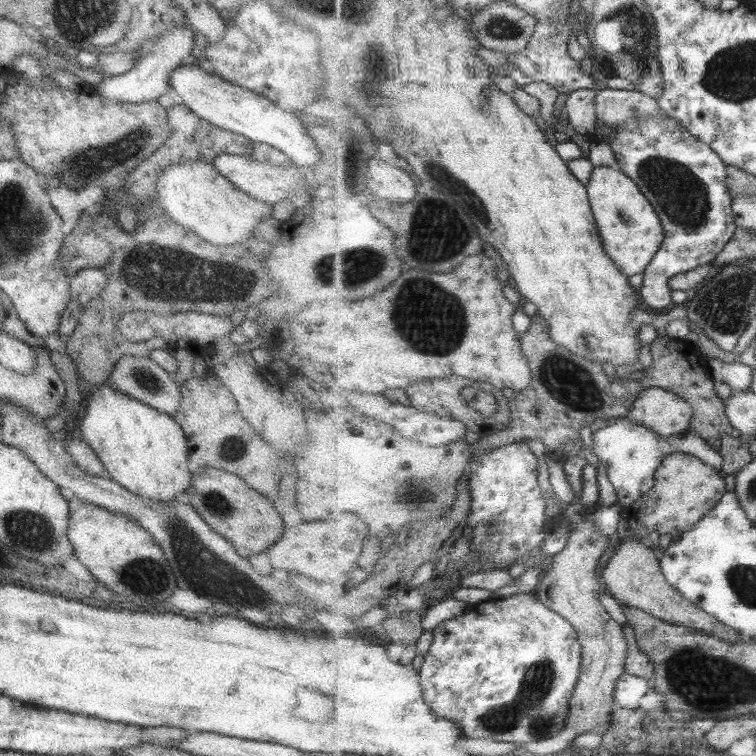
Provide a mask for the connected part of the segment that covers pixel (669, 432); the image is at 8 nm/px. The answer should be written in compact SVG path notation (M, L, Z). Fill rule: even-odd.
M660 387L643 390L627 416L633 422L667 437L687 431L693 417L693 407L687 400Z

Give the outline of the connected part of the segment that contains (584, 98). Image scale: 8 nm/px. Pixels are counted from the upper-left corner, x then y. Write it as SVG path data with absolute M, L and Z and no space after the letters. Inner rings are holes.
M595 89L576 90L567 96L565 112L570 124L578 134L595 134L597 132L596 100L598 91Z

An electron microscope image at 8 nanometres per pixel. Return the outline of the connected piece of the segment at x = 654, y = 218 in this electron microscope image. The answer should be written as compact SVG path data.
M594 166L587 190L605 251L624 274L629 277L643 275L666 238L656 208L641 192L640 186L619 168Z

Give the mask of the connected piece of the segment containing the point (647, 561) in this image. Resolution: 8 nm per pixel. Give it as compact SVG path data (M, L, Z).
M633 533L624 537L623 543L602 570L603 582L608 593L622 605L634 606L665 622L695 628L712 637L731 640L733 643L741 641L743 634L739 630L727 626L718 618L705 612L669 584L660 563L660 555L661 551L658 548L643 545Z

